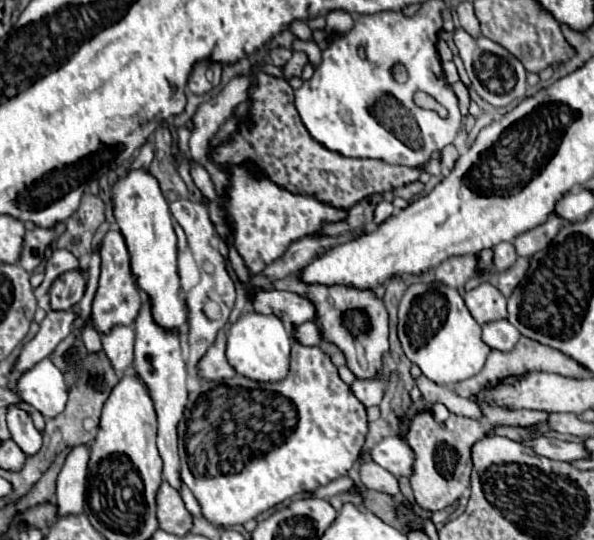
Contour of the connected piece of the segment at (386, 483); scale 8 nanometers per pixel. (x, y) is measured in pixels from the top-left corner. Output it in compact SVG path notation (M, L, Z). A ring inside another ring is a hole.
M367 461L367 463L361 463L361 465L359 465L359 477L361 477L361 483L363 483L367 489L383 491L383 493L389 493L389 495L393 495L393 497L399 495L397 477L393 477L389 471L385 471L383 467L379 467L379 465L373 463L373 461Z

